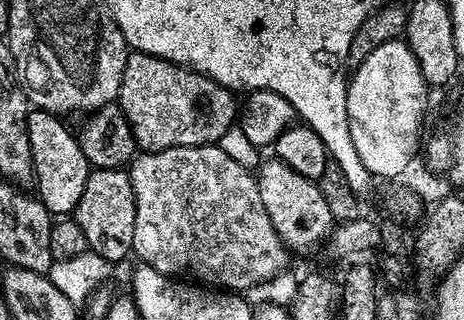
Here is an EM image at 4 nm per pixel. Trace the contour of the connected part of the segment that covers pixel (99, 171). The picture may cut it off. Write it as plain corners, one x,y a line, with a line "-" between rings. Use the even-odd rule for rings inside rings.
95,168
84,179
84,194
74,207
72,219
79,224
93,255
111,262
133,253
133,227
136,225
136,202
129,171
121,168

